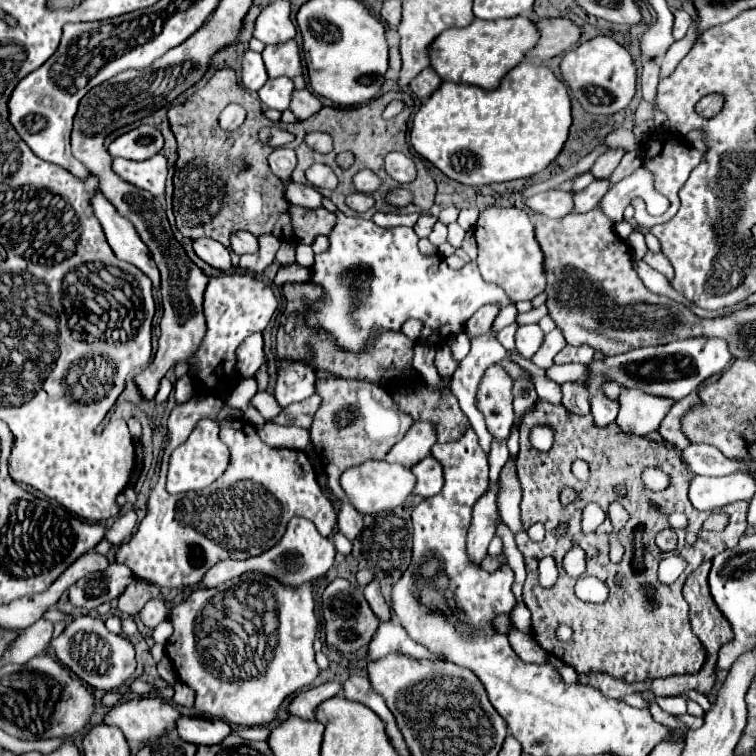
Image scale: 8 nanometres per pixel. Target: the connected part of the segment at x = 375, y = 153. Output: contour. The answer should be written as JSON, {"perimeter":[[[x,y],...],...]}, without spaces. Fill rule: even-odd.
{"perimeter":[[[390,91],[390,93],[384,93],[382,97],[372,99],[372,101],[364,103],[364,105],[346,107],[346,109],[344,109],[344,107],[322,107],[322,109],[320,109],[316,115],[312,115],[310,119],[296,121],[296,123],[288,123],[286,129],[290,127],[290,133],[294,133],[294,137],[296,137],[292,143],[288,143],[288,147],[294,149],[296,155],[298,155],[298,167],[294,169],[296,181],[306,183],[304,171],[306,171],[312,163],[322,161],[322,163],[330,165],[330,167],[334,169],[336,177],[338,177],[338,187],[334,189],[334,193],[344,193],[344,185],[354,185],[354,183],[352,183],[352,177],[354,177],[360,169],[366,167],[366,169],[372,169],[372,171],[382,179],[382,185],[384,185],[384,187],[378,189],[378,197],[374,197],[374,199],[376,199],[374,209],[370,209],[370,211],[364,213],[362,217],[370,219],[374,211],[392,211],[392,213],[398,213],[398,209],[390,207],[390,205],[384,201],[384,195],[386,195],[392,187],[398,185],[398,183],[384,171],[384,157],[386,157],[386,153],[390,153],[390,151],[402,151],[404,155],[412,157],[412,151],[410,151],[410,147],[408,147],[408,143],[406,143],[406,121],[408,121],[408,117],[410,117],[412,109],[414,109],[414,101],[412,101],[412,97],[410,97],[408,93],[404,93],[404,91]],[[394,99],[404,101],[402,113],[398,113],[394,119],[382,119],[382,113],[384,113],[386,105],[388,105],[390,101],[394,101]],[[308,131],[326,131],[326,133],[330,133],[332,139],[334,139],[334,149],[332,149],[328,155],[320,155],[320,153],[318,153],[318,159],[316,159],[316,151],[310,149],[310,147],[304,143],[304,135],[306,135]],[[342,151],[354,153],[354,165],[348,167],[348,169],[342,169],[342,167],[338,167],[338,163],[336,163],[336,155],[342,153]]]}

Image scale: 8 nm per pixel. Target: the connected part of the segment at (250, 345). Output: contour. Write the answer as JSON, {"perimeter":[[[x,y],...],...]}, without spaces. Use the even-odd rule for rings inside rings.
{"perimeter":[[[254,333],[238,345],[236,361],[238,361],[236,369],[242,377],[254,377],[256,375],[256,371],[266,363],[262,333]]]}

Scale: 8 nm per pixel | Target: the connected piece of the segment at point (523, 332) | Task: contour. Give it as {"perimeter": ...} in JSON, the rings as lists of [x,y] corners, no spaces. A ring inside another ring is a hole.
{"perimeter":[[[520,325],[516,331],[516,351],[524,359],[532,359],[544,341],[544,333],[538,325]]]}

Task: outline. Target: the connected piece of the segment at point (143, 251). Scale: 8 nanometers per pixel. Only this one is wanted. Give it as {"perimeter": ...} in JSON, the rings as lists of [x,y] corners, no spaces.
{"perimeter":[[[94,191],[90,203],[92,203],[94,215],[100,221],[102,229],[106,233],[106,239],[108,239],[112,251],[116,253],[116,257],[136,265],[140,271],[144,271],[152,279],[152,285],[158,287],[160,273],[156,269],[156,263],[150,257],[148,247],[144,245],[144,241],[136,233],[134,225],[126,217],[118,215],[114,205],[108,203],[108,199],[100,191]]]}

